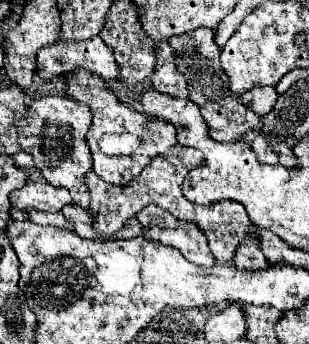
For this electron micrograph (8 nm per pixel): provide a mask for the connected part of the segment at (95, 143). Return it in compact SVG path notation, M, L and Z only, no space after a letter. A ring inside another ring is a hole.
M77 69L69 75L63 75L63 79L69 97L77 103L85 103L93 113L93 125L87 131L87 145L93 155L93 171L103 181L123 187L131 183L155 155L167 153L173 145L177 145L175 127L171 127L171 123L135 111L123 103L99 75L87 69Z

